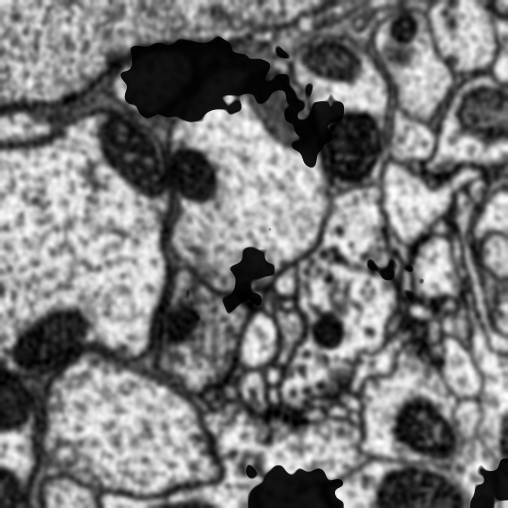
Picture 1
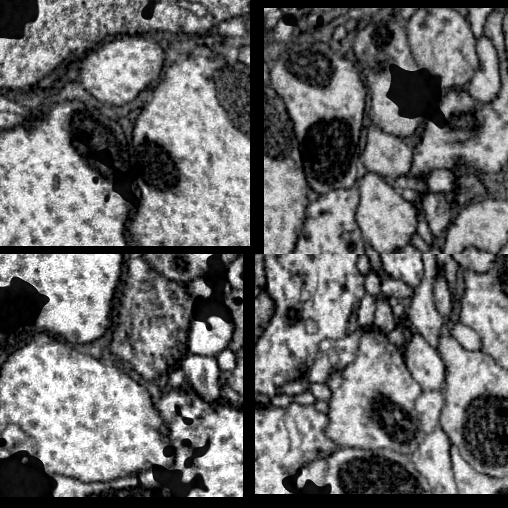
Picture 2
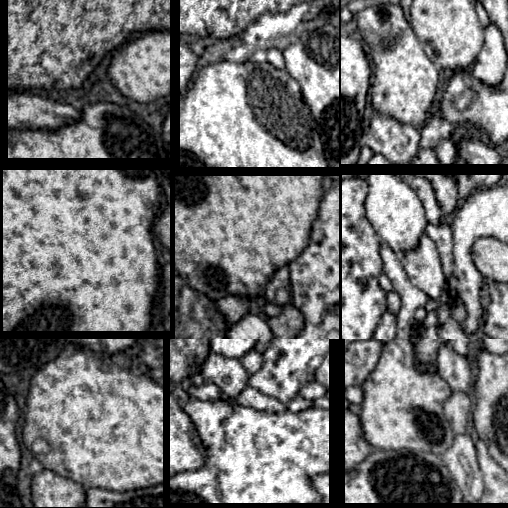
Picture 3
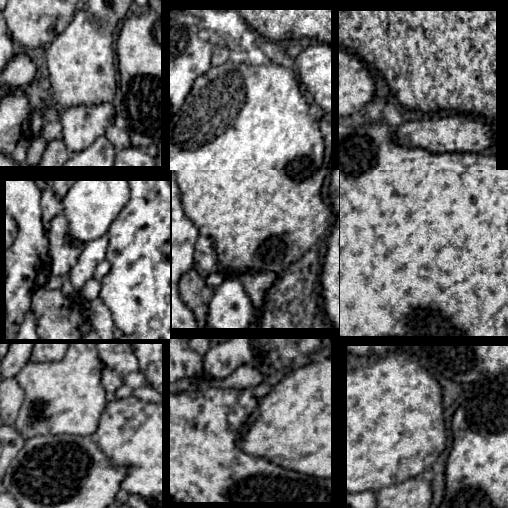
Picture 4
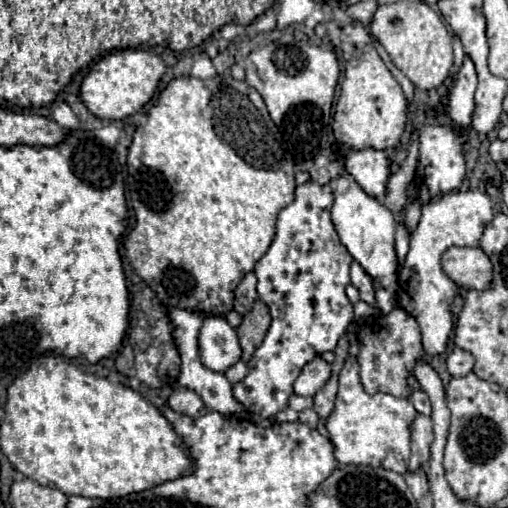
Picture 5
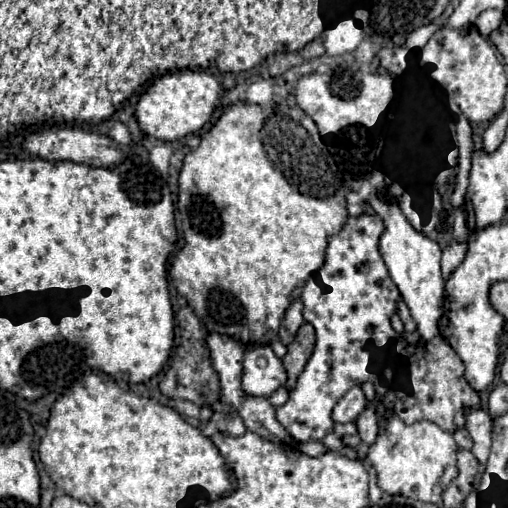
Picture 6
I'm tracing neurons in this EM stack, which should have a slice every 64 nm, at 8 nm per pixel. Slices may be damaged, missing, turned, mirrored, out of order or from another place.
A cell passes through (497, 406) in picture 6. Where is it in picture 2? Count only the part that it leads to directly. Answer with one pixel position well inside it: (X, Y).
(468, 338)

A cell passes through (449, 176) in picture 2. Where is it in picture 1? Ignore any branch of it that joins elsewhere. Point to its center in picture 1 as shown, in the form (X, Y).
(411, 206)

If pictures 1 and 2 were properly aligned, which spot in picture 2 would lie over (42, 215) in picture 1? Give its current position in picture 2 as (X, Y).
(3, 198)

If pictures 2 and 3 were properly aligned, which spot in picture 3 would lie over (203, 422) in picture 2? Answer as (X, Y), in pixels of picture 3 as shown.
(227, 424)

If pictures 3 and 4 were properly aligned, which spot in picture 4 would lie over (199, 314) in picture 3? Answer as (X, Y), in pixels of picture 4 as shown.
(285, 284)

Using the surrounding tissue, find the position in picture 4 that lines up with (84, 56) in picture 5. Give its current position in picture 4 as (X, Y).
(368, 57)

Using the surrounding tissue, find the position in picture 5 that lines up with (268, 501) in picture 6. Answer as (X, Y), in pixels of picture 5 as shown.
(231, 479)

